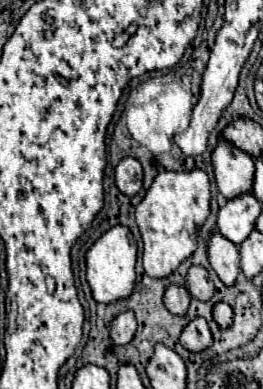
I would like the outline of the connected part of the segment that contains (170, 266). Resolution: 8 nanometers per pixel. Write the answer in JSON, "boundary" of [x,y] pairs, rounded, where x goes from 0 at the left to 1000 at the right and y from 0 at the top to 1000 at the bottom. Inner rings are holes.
{"boundary":[[[734,434],[719,445],[627,440],[589,455],[574,486],[513,542],[521,584],[544,609],[544,686],[567,712],[643,712],[703,666],[741,650],[749,599],[795,558],[795,527],[795,460],[764,434]]]}

